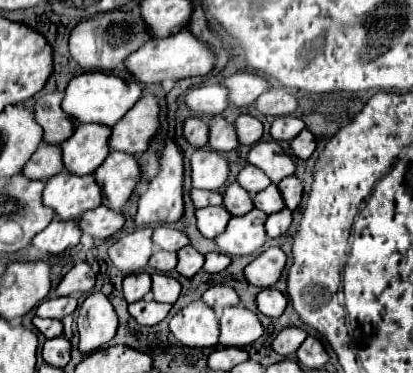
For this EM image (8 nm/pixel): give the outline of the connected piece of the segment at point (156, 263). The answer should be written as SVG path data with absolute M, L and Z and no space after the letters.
M158 249L158 251L154 251L154 255L150 257L148 267L150 267L152 271L158 271L158 273L170 273L170 271L174 271L176 261L178 261L178 259L176 259L174 253L166 253L166 251Z

